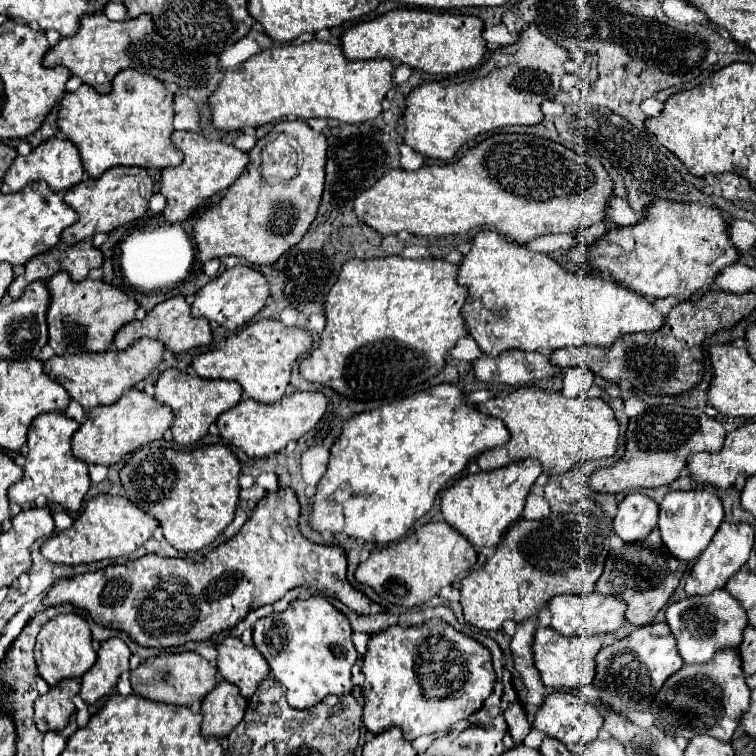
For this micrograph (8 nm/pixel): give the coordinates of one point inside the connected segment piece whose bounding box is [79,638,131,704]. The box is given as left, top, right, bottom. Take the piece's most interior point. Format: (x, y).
(113, 657)

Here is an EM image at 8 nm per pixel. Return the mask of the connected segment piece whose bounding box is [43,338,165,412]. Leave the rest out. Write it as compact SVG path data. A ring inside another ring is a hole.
M139 338L127 350L107 350L107 352L77 352L77 354L63 354L53 356L43 362L43 370L51 380L57 380L71 396L77 400L85 412L99 404L113 404L119 400L125 388L131 388L139 380L147 378L147 374L161 362L165 346L159 340Z

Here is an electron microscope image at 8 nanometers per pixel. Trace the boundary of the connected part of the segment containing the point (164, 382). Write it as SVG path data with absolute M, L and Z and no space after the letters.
M167 368L159 374L159 380L155 384L155 398L161 404L167 404L175 414L171 424L173 440L181 446L191 446L207 434L209 424L213 424L219 414L233 408L241 400L241 386L229 380L205 380L177 368Z

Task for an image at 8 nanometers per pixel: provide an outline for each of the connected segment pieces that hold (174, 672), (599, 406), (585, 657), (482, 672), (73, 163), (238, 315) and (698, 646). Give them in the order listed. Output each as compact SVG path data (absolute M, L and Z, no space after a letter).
M177 652L165 656L163 670L155 670L151 662L141 662L137 670L131 670L131 686L133 694L149 698L153 702L175 704L175 706L191 706L197 700L203 700L217 684L217 668L195 652Z
M529 386L515 390L505 398L487 400L487 414L499 418L511 438L503 446L487 450L477 458L481 470L495 470L509 462L535 458L541 462L545 474L563 474L575 464L613 456L617 450L619 426L611 406L601 398L589 398L585 394L565 398L561 392Z
M539 626L535 632L535 640L533 640L533 660L535 660L535 668L539 670L541 682L549 688L575 688L591 684L593 676L595 676L595 654L601 648L601 640L599 638L565 638L561 634L557 634L551 628Z
M429 620L425 624L411 628L391 626L385 632L373 634L367 646L367 654L363 658L363 674L365 674L363 684L365 728L373 734L379 734L383 730L397 726L403 730L405 740L415 740L421 734L443 732L445 728L451 728L459 720L469 718L471 714L483 708L483 702L493 692L495 682L491 652L483 644L461 634L443 620Z
M49 138L43 144L39 144L37 148L31 150L31 154L27 156L17 156L15 162L11 164L11 168L7 170L3 182L11 188L11 190L21 190L25 184L29 182L37 182L43 180L49 184L49 188L53 188L53 192L61 192L67 190L71 186L75 186L77 182L83 180L83 164L79 160L79 152L77 148L69 142L69 140L59 140L59 138Z
M237 264L221 272L209 284L205 284L195 294L191 308L193 308L193 316L205 316L207 320L215 320L219 326L235 332L265 306L267 296L269 296L269 286L267 286L267 280L261 276L261 272L253 270L247 264Z
M723 588L707 596L687 596L683 600L677 600L669 604L665 616L685 664L707 664L717 652L725 648L739 648L743 630L749 624L741 604L737 604L737 600L733 600L733 596L729 596Z

